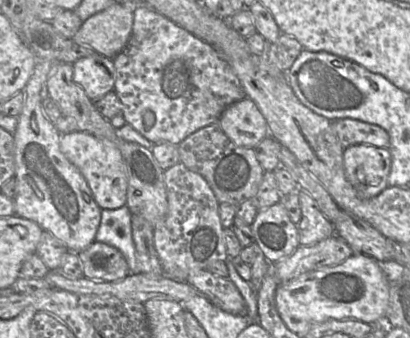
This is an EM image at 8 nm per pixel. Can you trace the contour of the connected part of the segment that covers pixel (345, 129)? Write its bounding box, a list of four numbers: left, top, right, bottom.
[331,119,390,149]

